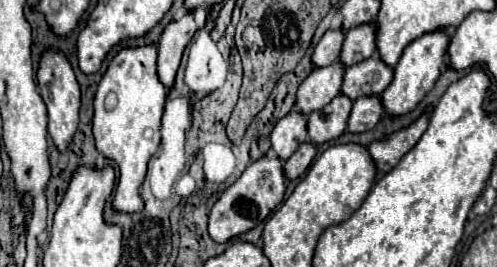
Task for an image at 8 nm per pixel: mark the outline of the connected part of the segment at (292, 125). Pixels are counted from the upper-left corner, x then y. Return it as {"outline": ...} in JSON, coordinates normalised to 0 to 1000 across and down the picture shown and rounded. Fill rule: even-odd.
{"outline":[[[594,401],[557,453],[549,498],[545,498],[545,558],[565,603],[577,603],[594,558],[618,528],[618,438],[606,431]]]}

